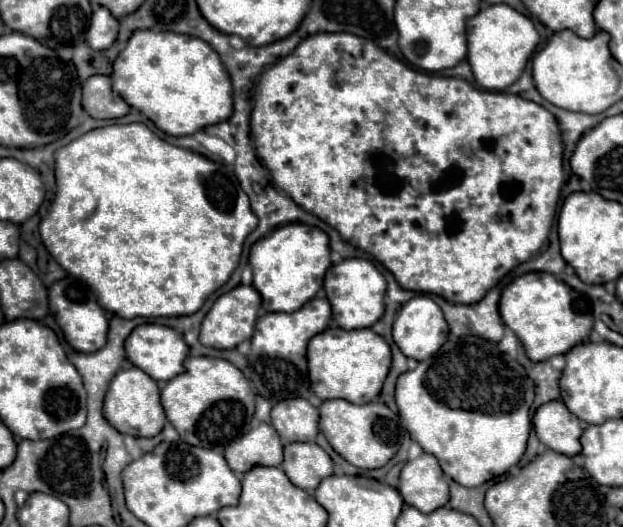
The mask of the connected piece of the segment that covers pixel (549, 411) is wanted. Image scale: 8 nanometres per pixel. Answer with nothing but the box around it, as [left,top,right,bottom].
[533,399,581,455]

